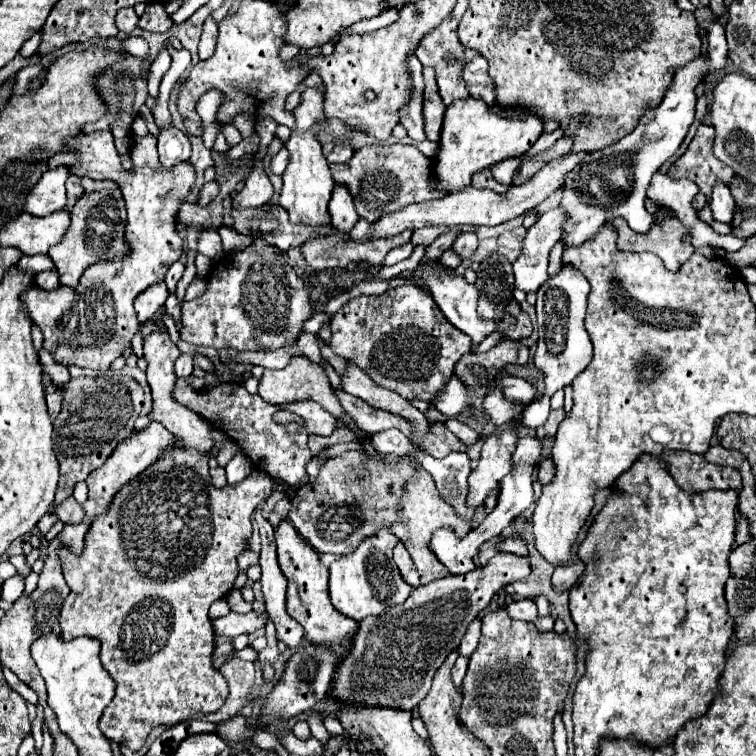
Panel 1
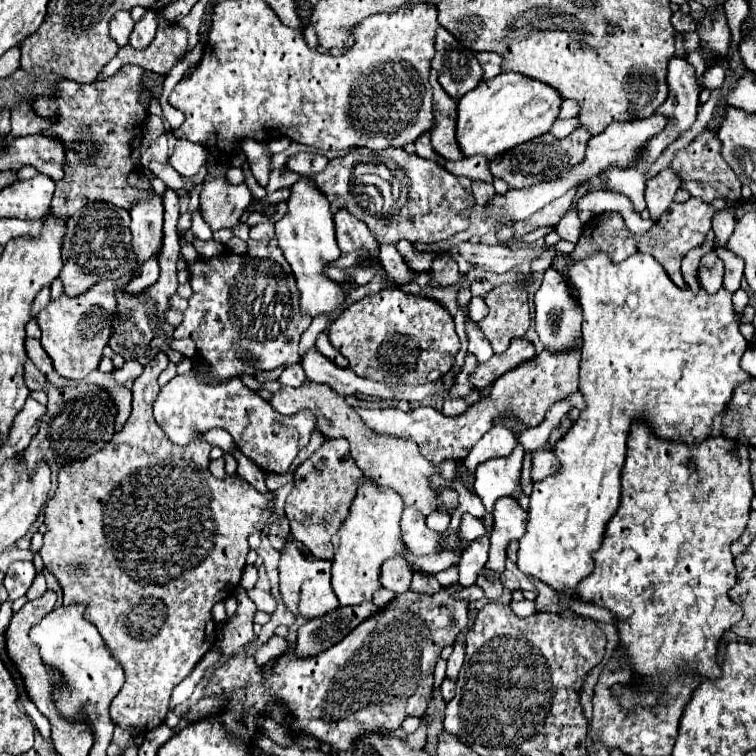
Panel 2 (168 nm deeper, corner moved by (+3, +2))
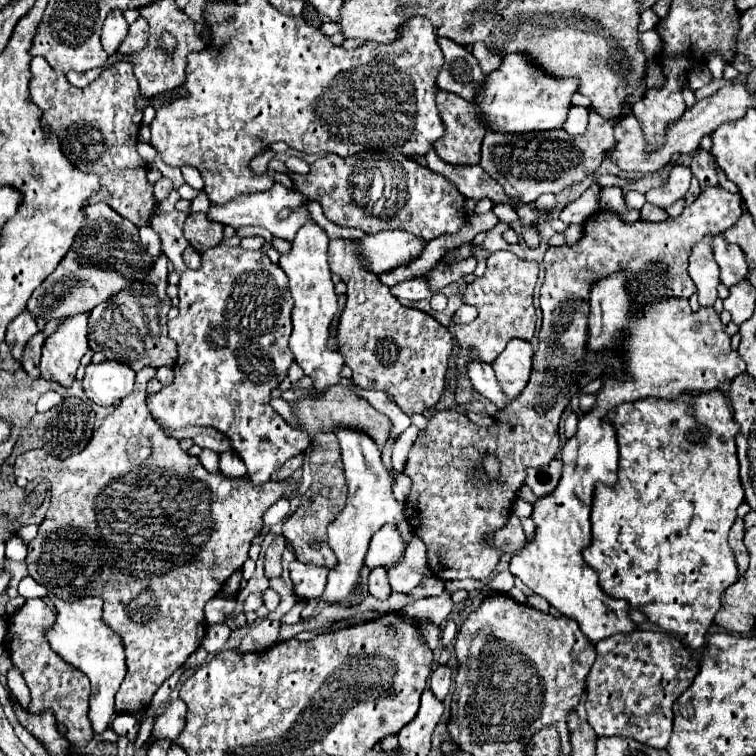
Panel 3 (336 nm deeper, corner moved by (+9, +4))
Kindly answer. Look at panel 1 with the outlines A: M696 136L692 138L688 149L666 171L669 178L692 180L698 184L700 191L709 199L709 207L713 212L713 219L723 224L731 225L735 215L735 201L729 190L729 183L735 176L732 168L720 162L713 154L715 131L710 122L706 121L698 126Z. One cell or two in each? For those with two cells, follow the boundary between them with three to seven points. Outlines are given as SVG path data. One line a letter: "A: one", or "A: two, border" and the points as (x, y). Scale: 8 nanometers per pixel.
A: two, border (728, 183), (723, 180), (717, 181), (712, 186), (709, 198)

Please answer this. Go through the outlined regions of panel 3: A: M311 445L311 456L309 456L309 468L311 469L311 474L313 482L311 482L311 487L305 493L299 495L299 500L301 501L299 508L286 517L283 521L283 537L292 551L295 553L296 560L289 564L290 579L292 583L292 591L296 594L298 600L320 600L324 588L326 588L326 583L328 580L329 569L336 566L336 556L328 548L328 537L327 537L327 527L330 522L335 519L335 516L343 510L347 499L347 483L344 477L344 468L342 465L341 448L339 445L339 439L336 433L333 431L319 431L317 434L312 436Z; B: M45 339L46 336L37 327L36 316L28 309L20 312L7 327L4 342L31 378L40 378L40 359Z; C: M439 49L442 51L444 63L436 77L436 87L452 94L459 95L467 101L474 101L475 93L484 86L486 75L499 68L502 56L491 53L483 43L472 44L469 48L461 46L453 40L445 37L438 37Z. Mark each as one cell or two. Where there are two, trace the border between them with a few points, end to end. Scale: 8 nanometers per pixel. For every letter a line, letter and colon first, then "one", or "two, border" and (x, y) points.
A: two, border (296, 560), (298, 559), (307, 564), (322, 564), (328, 569)
B: two, border (39, 333), (35, 333), (22, 347), (20, 361)
C: two, border (470, 48), (480, 70), (485, 75)

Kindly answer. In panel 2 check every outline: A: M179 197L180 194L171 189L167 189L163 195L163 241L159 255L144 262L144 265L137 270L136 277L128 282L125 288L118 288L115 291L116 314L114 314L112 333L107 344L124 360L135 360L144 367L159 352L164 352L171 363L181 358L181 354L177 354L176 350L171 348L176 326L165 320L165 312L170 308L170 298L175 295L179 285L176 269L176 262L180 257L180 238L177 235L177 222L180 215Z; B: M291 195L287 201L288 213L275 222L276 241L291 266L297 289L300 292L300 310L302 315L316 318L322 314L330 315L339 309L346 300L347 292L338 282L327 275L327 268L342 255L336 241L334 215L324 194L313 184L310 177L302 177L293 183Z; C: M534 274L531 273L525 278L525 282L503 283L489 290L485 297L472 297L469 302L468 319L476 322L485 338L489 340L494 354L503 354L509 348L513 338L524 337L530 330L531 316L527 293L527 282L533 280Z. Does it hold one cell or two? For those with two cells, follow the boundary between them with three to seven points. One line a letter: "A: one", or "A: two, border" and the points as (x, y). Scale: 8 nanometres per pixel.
A: two, border (157, 256), (159, 273), (158, 278), (152, 284), (138, 293), (130, 293), (125, 287)
B: one
C: two, border (483, 298), (482, 300), (487, 307), (487, 312), (476, 323)

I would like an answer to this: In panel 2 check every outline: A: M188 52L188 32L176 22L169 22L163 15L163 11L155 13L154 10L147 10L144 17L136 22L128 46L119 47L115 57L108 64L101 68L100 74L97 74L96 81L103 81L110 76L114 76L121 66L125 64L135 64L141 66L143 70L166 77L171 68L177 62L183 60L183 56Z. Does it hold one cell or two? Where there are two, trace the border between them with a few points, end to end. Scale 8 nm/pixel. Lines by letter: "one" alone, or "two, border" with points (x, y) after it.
A: two, border (156, 13), (157, 26), (154, 36), (148, 45), (144, 48), (128, 45)

